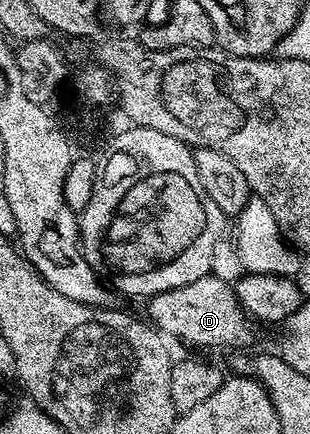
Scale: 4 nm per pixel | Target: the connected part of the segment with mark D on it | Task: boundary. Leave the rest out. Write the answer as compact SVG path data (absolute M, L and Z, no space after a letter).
M212 273L184 287L148 298L146 318L168 338L175 337L197 347L241 347L251 339L250 318L240 308L234 286Z

